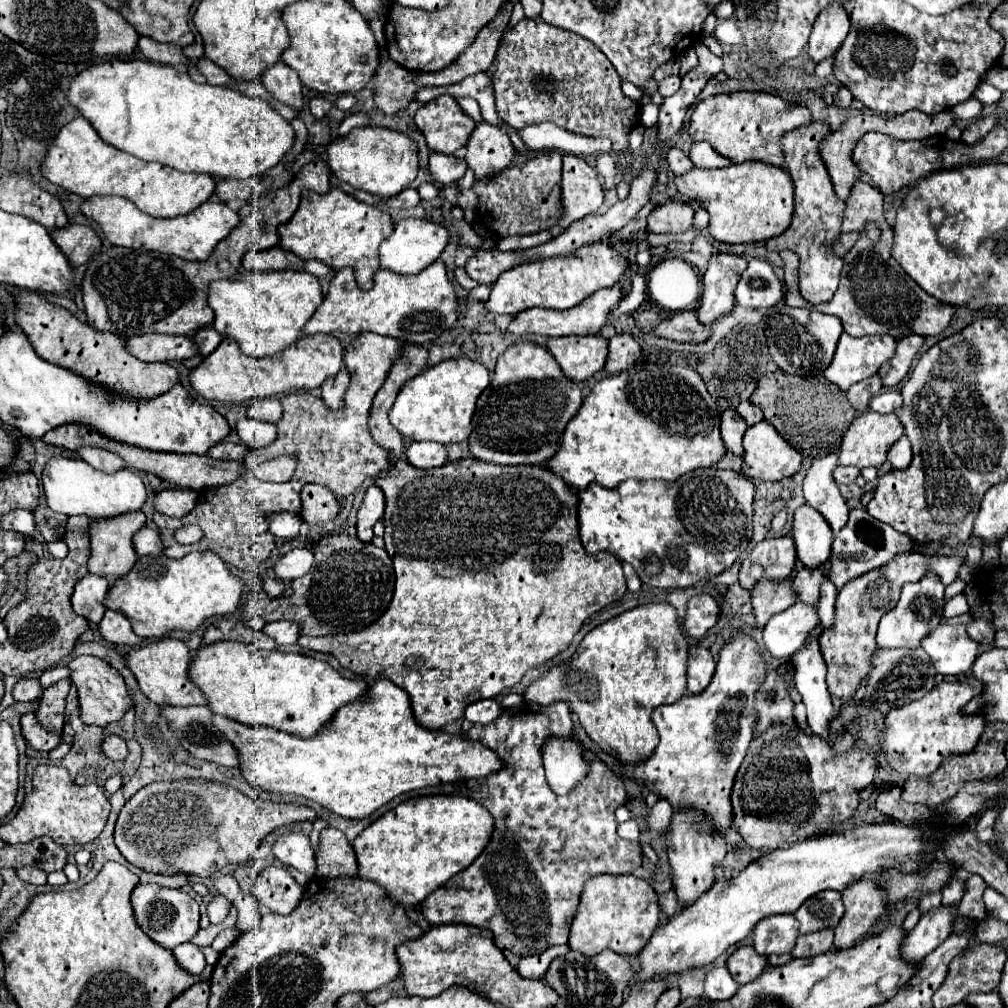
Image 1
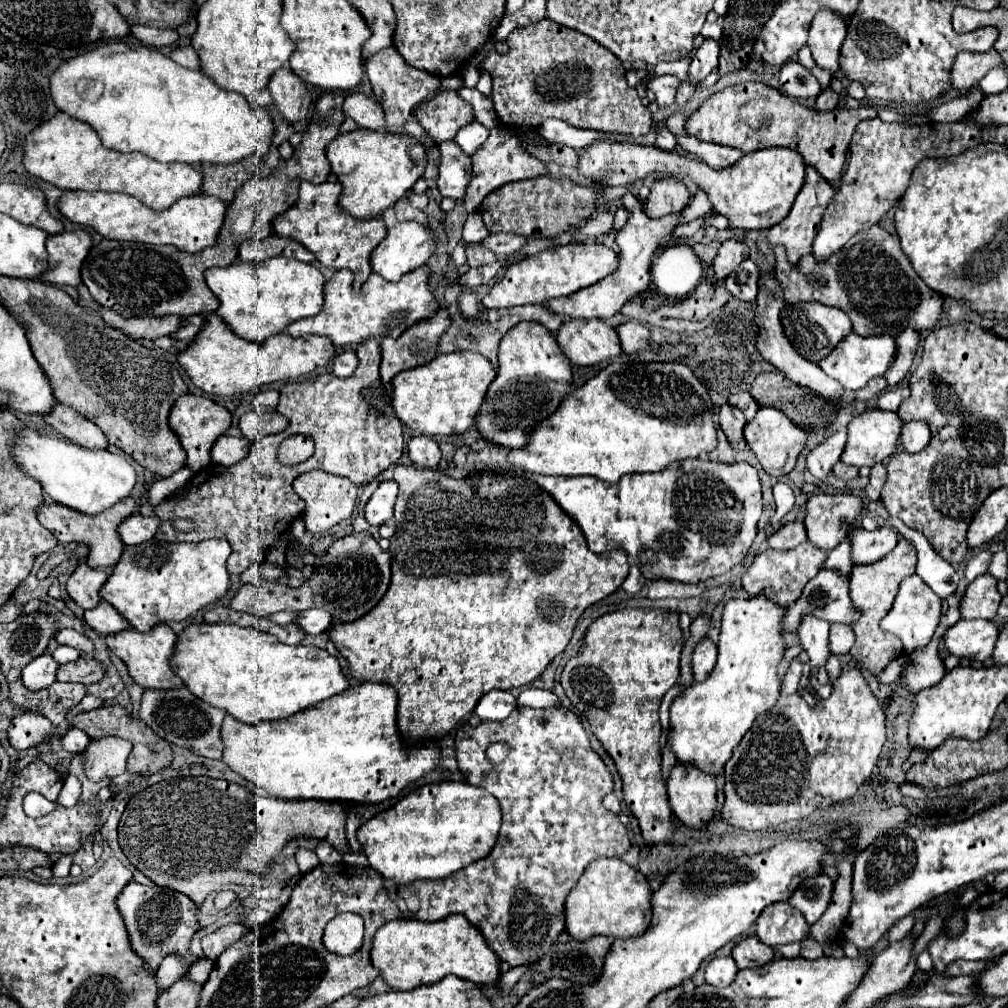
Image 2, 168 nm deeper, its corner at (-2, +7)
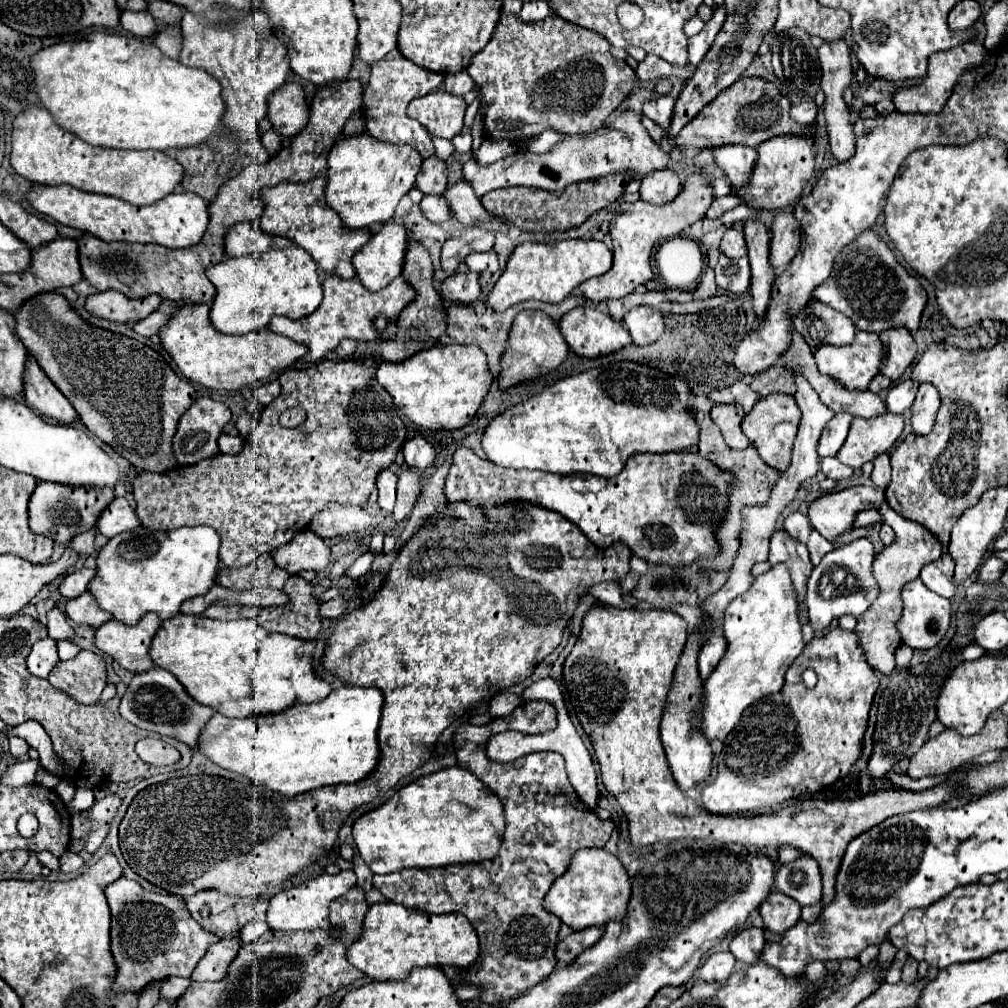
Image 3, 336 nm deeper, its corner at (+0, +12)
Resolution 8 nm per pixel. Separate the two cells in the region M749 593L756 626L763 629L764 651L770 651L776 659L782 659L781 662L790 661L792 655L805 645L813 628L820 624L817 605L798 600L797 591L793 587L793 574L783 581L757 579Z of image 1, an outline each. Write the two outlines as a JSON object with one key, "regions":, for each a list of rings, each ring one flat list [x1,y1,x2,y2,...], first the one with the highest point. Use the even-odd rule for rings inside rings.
{"regions":[[[793,574,783,581,757,579,749,593,755,623,761,630,773,615,785,611,798,600,797,591,793,587]],[[797,600,785,611,773,615,763,627,764,651,770,651,781,662,790,661,818,624,817,605]]]}

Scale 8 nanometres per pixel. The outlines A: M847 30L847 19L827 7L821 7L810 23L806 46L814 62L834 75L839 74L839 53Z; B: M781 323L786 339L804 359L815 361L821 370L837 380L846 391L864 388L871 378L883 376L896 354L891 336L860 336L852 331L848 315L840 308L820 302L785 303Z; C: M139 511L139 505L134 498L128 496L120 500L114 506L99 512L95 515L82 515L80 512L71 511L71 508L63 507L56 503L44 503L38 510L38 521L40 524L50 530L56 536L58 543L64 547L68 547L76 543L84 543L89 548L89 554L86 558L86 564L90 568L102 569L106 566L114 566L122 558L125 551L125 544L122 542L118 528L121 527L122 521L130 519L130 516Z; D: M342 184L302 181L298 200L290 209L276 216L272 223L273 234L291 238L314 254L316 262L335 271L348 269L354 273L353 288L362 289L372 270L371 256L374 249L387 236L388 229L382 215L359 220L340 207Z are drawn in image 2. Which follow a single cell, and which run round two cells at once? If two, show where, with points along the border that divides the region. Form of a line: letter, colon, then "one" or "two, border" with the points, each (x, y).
A: one
B: two, border (851, 331), (827, 355), (816, 362)
C: one
D: one

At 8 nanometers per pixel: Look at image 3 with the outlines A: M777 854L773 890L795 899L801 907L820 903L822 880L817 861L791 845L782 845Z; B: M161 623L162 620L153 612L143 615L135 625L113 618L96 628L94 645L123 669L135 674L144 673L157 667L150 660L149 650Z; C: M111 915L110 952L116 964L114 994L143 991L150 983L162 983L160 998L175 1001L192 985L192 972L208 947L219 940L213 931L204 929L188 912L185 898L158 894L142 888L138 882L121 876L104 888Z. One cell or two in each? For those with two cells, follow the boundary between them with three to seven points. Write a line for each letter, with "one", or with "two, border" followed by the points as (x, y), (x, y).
A: two, border (805, 854), (788, 862), (776, 862)
B: one
C: two, border (190, 978), (172, 976), (166, 977), (161, 982)

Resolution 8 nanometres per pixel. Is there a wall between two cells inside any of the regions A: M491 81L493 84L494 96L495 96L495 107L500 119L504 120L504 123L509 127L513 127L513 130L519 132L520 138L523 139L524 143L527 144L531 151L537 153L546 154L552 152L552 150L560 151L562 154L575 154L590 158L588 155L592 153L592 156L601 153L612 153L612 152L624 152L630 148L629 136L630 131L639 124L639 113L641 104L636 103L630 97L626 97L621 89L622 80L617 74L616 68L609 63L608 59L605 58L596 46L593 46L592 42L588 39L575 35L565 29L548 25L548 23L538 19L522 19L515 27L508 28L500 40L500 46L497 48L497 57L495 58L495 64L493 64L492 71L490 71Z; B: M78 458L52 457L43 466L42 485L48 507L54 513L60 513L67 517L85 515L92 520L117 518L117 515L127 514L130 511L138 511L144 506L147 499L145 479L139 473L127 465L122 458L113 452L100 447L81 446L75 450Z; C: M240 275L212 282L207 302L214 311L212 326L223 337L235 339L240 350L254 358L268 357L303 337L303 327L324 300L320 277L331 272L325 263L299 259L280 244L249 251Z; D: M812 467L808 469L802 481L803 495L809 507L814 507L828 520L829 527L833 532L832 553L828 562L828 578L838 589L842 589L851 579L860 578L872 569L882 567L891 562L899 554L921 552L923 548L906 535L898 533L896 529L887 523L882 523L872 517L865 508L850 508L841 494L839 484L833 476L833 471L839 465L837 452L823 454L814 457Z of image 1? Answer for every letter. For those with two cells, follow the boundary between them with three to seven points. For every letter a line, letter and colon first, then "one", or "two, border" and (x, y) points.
A: two, border (519, 132), (524, 126), (549, 121), (585, 136), (605, 136), (611, 141), (613, 151)
B: two, border (78, 458), (82, 458), (97, 469), (105, 472), (127, 467)
C: two, border (242, 271), (290, 268), (310, 272), (318, 278)
D: two, border (850, 508), (845, 524), (834, 537)

